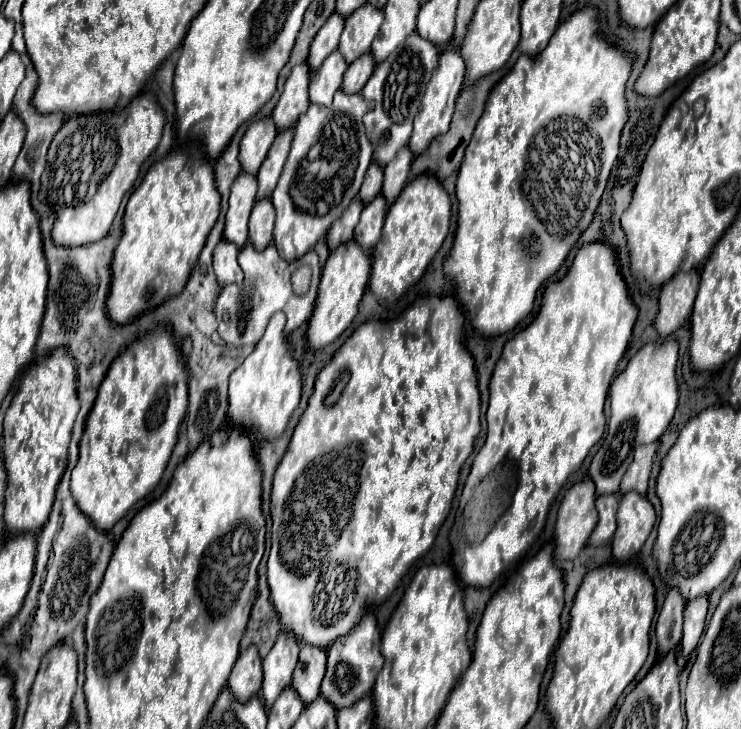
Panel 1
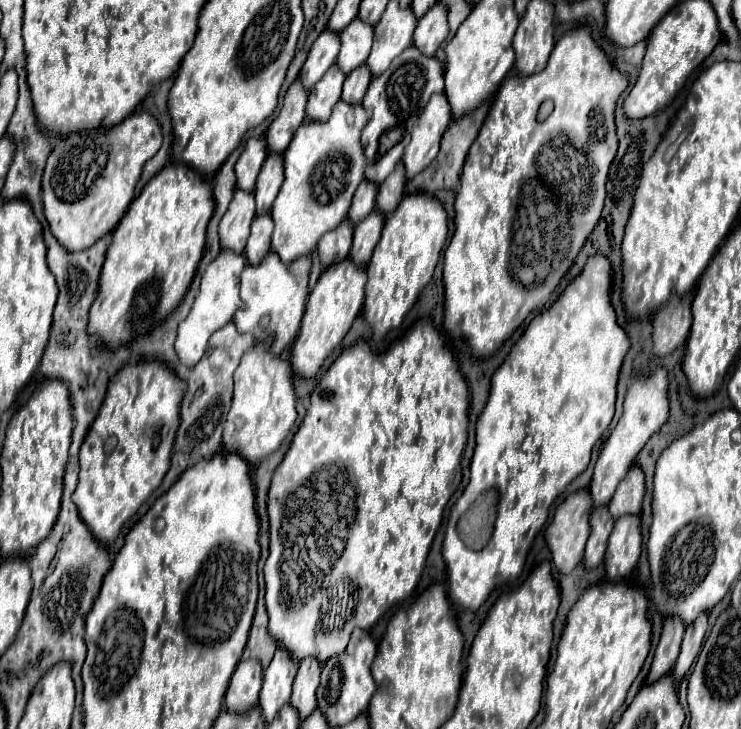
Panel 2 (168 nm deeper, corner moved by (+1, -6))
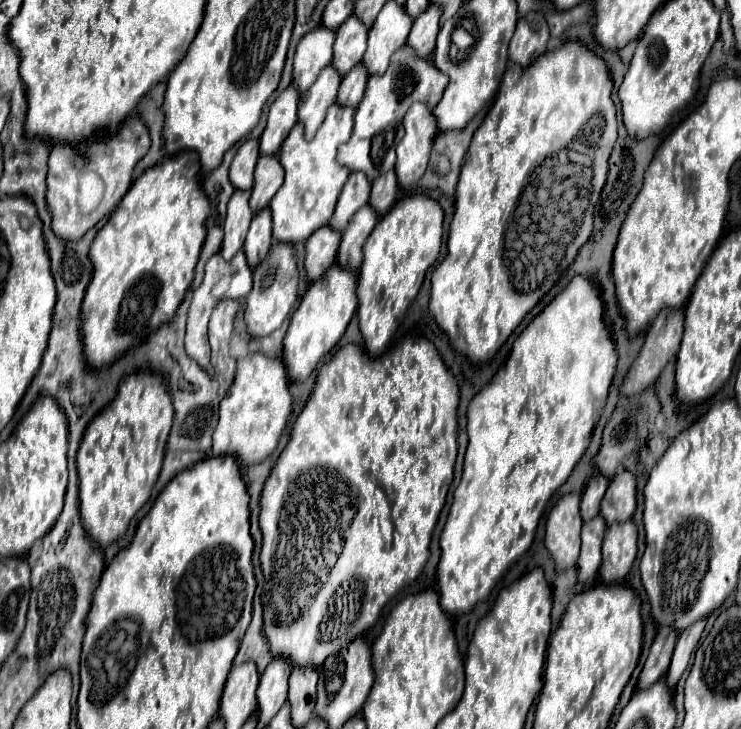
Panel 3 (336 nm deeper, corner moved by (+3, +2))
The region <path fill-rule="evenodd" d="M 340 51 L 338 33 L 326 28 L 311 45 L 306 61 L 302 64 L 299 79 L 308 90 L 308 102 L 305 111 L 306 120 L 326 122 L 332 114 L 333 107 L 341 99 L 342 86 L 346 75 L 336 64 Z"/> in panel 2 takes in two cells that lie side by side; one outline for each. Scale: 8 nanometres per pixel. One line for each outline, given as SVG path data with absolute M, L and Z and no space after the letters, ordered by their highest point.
M326 28L311 45L306 61L302 64L299 79L303 87L311 90L333 63L336 63L340 51L340 39L338 33Z
M336 63L328 68L323 78L308 90L308 102L305 111L306 120L326 122L333 107L341 99L342 86L346 75Z

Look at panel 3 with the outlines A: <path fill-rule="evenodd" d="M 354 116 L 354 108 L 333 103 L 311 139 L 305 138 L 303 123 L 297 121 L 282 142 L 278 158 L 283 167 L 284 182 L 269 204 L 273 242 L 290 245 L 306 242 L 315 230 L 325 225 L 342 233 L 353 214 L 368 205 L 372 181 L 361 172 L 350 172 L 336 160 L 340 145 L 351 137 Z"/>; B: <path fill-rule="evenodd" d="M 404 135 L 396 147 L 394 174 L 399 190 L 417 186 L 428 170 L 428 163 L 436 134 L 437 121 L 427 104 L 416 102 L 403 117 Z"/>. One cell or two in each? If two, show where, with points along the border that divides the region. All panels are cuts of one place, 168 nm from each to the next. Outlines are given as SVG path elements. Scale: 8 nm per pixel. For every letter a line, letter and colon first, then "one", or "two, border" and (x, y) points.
A: two, border (350, 172), (336, 199), (334, 210), (327, 222), (328, 224)
B: one

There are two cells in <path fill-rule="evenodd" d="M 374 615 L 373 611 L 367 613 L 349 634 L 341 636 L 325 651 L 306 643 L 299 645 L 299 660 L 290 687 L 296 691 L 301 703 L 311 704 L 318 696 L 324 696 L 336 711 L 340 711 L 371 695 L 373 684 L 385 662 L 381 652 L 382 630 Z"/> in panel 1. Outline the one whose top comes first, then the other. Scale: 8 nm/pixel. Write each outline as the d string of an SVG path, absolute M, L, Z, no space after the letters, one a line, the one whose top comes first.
M373 611L367 613L349 634L341 636L325 650L327 665L324 678L321 681L320 692L321 696L329 700L329 704L336 708L336 711L351 707L358 700L370 696L373 684L375 684L378 673L385 662L381 652L382 630L378 627L374 615Z
M301 643L299 648L299 660L290 687L296 691L301 703L307 705L321 696L320 686L327 665L327 652L306 643Z

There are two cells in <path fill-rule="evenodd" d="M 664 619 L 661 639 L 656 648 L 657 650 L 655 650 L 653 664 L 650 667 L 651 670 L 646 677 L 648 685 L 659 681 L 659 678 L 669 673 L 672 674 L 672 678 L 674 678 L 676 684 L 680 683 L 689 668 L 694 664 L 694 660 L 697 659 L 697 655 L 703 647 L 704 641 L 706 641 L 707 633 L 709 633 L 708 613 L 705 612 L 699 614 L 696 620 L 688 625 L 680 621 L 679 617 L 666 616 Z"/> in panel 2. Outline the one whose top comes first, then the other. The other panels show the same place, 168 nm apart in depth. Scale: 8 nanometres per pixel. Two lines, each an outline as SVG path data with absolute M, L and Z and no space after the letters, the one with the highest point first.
M703 612L699 614L693 623L685 627L680 654L671 672L676 684L681 682L689 668L692 667L694 660L697 659L697 655L703 647L704 641L706 641L707 633L709 633L710 628L707 620L708 613Z
M666 616L662 627L661 639L655 650L651 670L646 677L648 685L659 681L659 678L672 672L677 660L686 625L679 617Z

